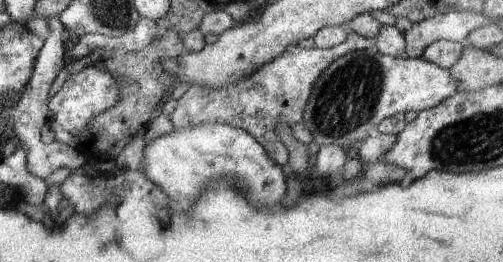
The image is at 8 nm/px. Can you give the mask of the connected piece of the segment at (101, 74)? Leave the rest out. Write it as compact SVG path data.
M88 65L82 71L68 75L60 90L48 101L48 107L52 111L48 122L51 124L52 131L55 133L59 126L72 135L86 131L90 119L111 110L118 103L118 95L120 95L118 79L110 75L106 69L102 69L100 65Z

